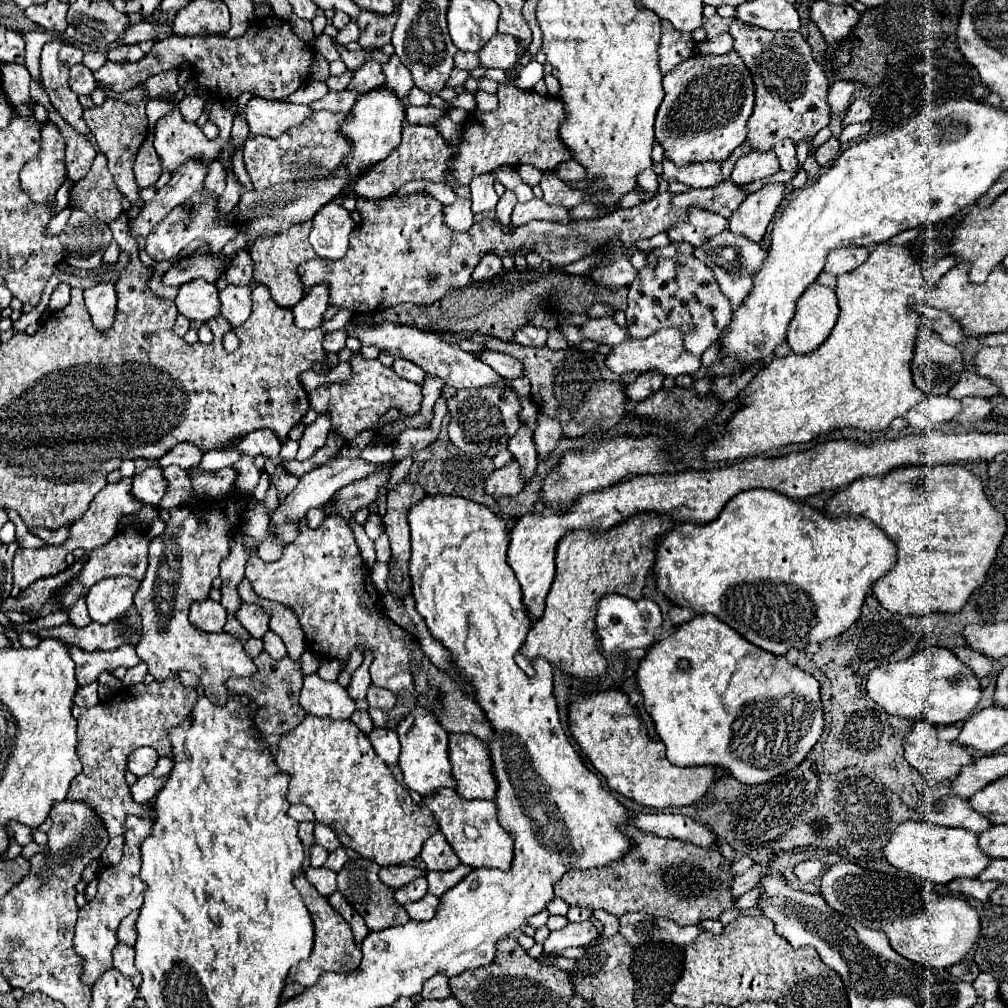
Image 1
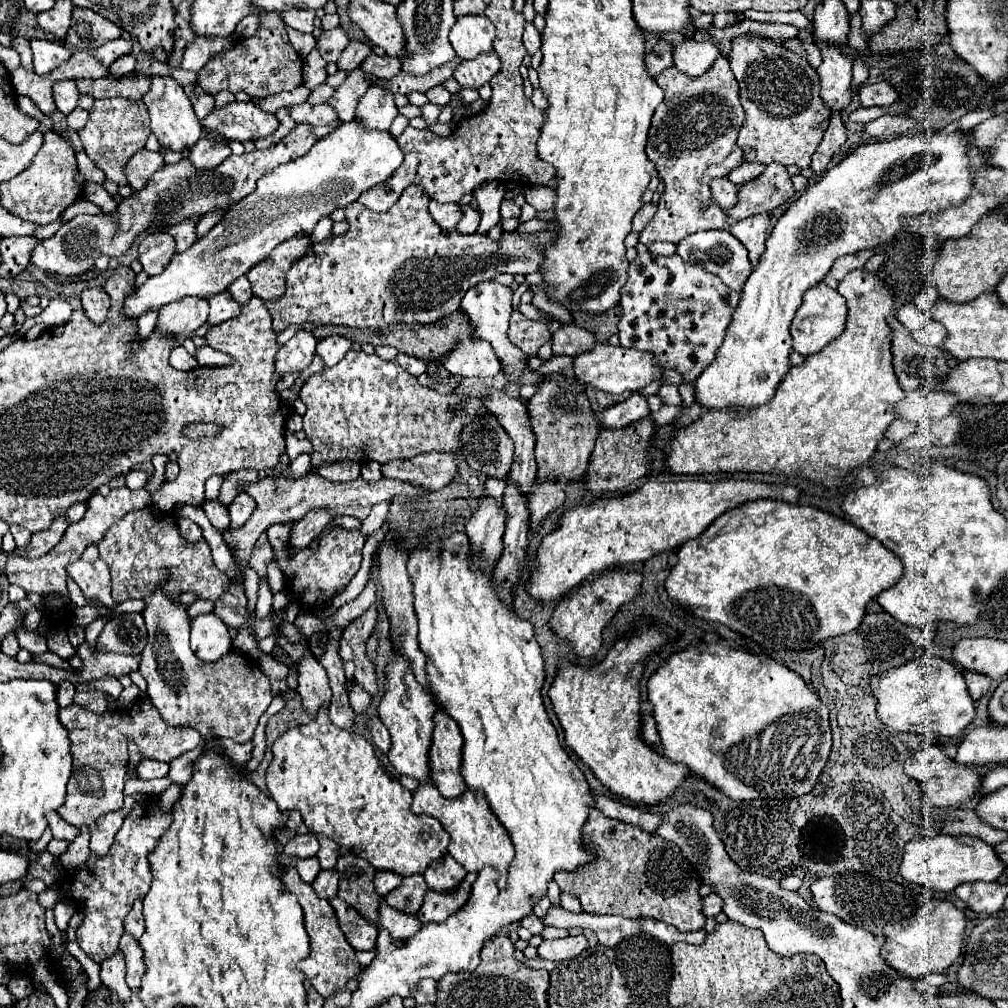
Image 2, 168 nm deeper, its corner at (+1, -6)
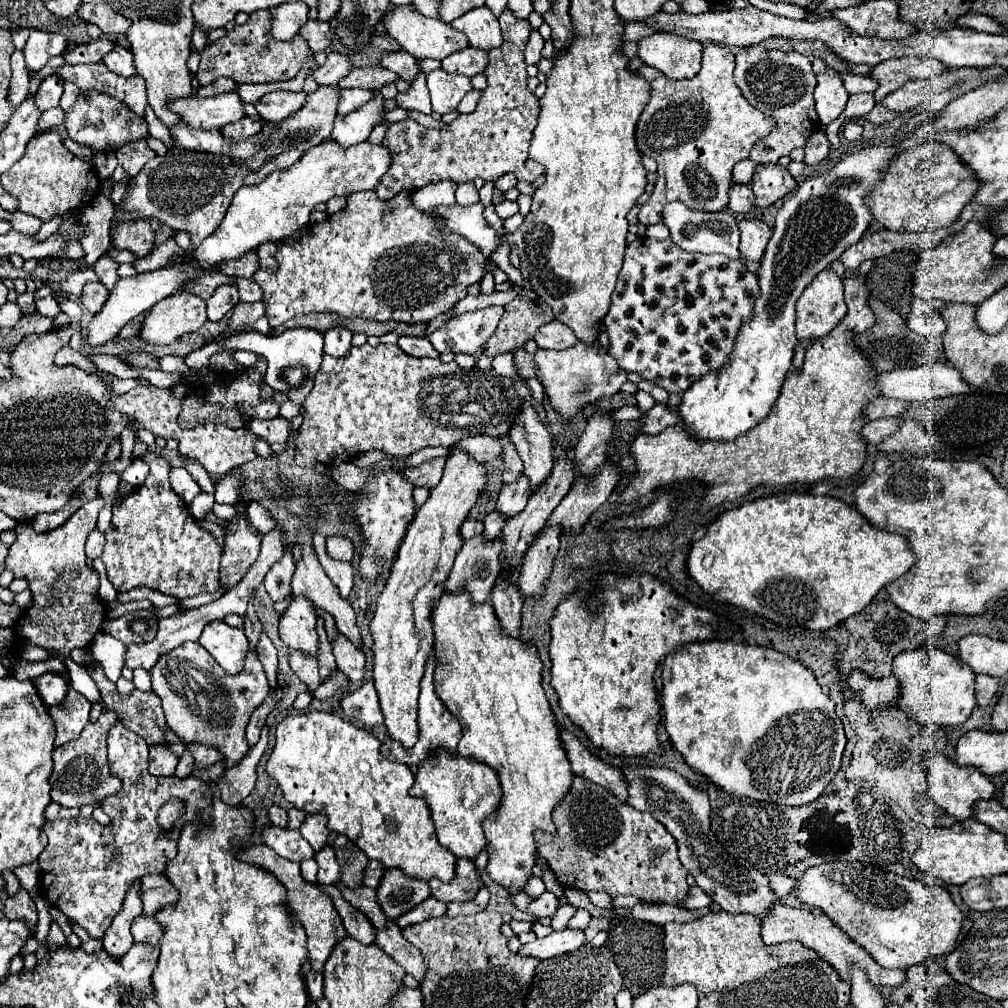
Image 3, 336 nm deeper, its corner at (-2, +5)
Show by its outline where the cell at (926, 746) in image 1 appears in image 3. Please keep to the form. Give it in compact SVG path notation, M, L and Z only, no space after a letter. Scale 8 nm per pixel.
M928 754L928 788L930 794L934 798L934 802L950 816L954 816L958 822L972 818L974 814L974 804L978 800L990 800L994 798L994 784L990 782L988 776L982 776L982 772L974 770L974 768L958 768L958 764L950 762L946 756L942 754Z

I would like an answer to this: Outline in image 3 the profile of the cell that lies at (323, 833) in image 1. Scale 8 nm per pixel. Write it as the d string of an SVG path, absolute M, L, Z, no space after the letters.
M266 826L266 828L262 828L260 836L266 846L274 848L278 854L282 854L284 858L288 858L292 862L302 862L302 860L314 856L314 850L310 848L310 844L306 844L306 840L302 838L302 834L298 830Z

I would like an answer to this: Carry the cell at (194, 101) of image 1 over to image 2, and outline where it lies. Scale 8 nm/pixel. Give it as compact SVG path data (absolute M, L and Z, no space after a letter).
M195 95L193 99L191 99L191 103L193 103L193 111L195 111L195 115L203 121L207 115L209 115L209 111L213 109L213 97L211 95Z

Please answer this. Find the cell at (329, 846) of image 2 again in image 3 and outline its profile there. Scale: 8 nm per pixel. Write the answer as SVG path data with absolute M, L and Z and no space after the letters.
M308 814L304 824L300 826L302 836L308 840L308 844L318 852L326 846L326 838L328 838L328 826L326 826L326 816L322 814Z

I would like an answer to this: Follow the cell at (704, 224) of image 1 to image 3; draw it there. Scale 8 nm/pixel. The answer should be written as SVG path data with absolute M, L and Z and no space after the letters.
M708 44L702 50L702 70L690 80L662 80L654 68L640 66L638 76L650 80L650 102L636 124L636 146L658 164L658 180L648 202L640 206L638 220L646 226L658 224L666 204L680 200L688 208L720 212L728 206L732 168L748 158L758 140L774 130L772 116L752 108L738 90L734 76L734 54L726 46Z

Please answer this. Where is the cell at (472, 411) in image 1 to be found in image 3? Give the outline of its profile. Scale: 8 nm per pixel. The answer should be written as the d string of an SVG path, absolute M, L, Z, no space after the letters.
M504 436L500 440L502 440L502 446L506 448L506 452L502 454L502 460L504 460L504 474L502 474L502 478L504 478L506 484L510 484L510 482L516 482L522 476L524 468L522 468L522 460L520 460L514 444L510 442L510 438Z

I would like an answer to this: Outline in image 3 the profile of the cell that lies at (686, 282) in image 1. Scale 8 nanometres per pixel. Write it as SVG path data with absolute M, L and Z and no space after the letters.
M636 238L626 248L610 312L604 318L610 336L610 354L622 370L640 374L644 380L662 386L668 394L682 394L704 374L728 366L734 340L740 326L752 318L758 296L758 276L748 272L742 260L730 260L722 254L692 254L678 248L672 240Z

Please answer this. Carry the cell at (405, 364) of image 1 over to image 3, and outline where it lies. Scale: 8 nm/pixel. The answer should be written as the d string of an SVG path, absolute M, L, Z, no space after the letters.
M400 338L398 346L414 358L438 358L440 356L438 352L434 352L428 338Z

